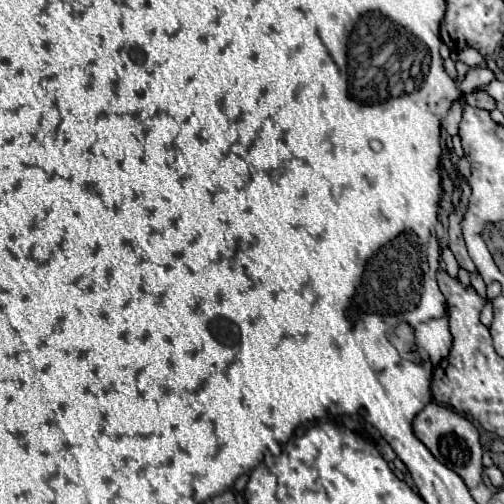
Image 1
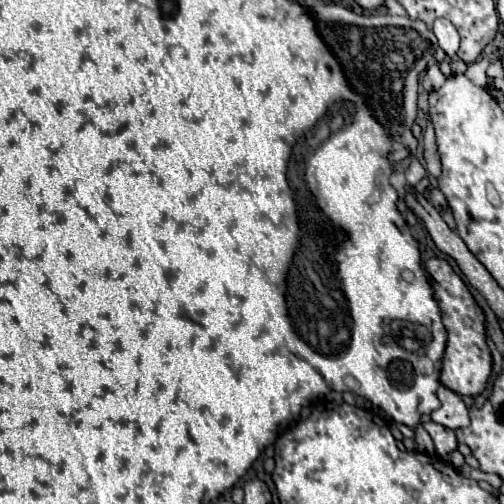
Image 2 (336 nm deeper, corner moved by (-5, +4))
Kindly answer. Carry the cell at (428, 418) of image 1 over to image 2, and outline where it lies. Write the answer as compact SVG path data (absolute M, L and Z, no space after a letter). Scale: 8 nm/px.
M432 420L426 422L424 428L430 434L430 438L434 440L434 446L436 446L436 454L438 456L448 456L452 450L456 450L458 440L456 440L454 430L448 430L446 426L440 426L440 424L432 422Z

